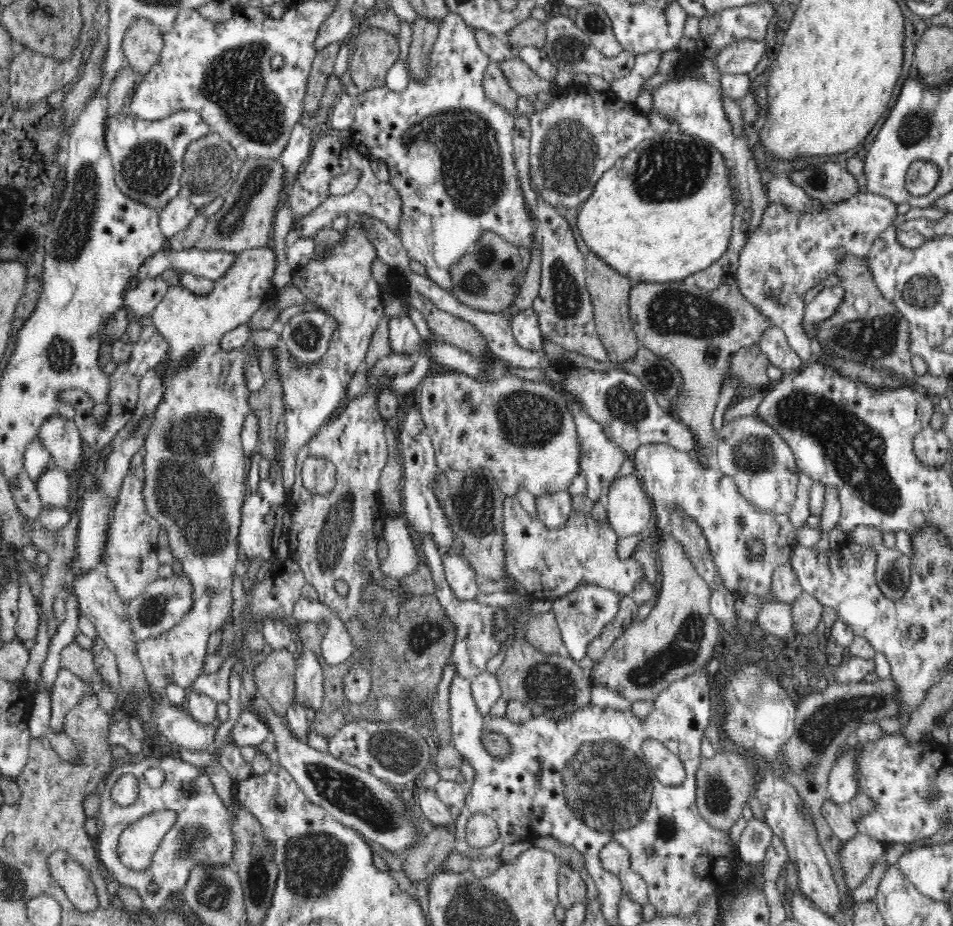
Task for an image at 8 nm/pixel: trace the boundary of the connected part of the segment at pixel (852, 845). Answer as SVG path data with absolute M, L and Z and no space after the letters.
M864 834L841 844L841 864L846 886L854 890L861 885L875 860L885 854L886 845Z

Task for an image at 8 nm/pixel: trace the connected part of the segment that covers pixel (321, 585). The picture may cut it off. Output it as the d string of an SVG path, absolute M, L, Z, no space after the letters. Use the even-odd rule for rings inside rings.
M368 376L368 384L372 386L370 392L352 398L346 408L328 424L322 425L318 435L309 441L306 447L303 447L296 458L295 482L291 491L292 514L291 525L289 527L289 554L290 559L295 560L301 568L301 574L305 576L307 583L312 585L318 592L319 600L322 603L332 607L336 611L342 622L347 619L354 619L355 616L361 616L364 619L376 619L381 614L383 606L381 604L369 604L363 602L360 598L360 592L370 586L370 584L379 584L391 592L399 592L400 602L404 602L406 597L414 597L414 594L400 591L400 580L388 578L380 570L380 559L377 555L378 544L382 538L384 521L386 515L382 505L379 504L379 478L384 465L387 463L389 455L388 439L394 433L392 424L387 423L378 410L376 400L378 400L378 390L376 390L376 377ZM308 457L323 457L334 463L336 467L336 483L332 492L324 496L315 496L304 485L301 477L302 466ZM338 580L348 584L348 593L346 596L340 596L335 588Z

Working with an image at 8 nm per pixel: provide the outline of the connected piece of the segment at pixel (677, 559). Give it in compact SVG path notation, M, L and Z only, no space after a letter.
M672 534L660 537L657 554L660 560L660 572L662 572L662 586L660 586L660 595L654 599L656 605L651 608L644 620L634 620L628 626L622 636L614 641L608 652L594 663L591 671L590 682L620 693L632 703L636 700L652 703L662 690L673 682L682 680L696 671L701 671L717 653L719 623L711 613L712 590L710 590L710 585L696 573L683 546Z

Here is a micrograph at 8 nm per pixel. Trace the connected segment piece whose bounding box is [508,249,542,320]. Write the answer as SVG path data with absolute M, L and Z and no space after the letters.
M541 249L531 250L530 262L526 270L526 275L523 276L517 298L508 309L510 310L510 315L512 315L512 320L519 314L519 312L532 308L534 300L538 297L541 286L542 270L542 255L540 252Z

